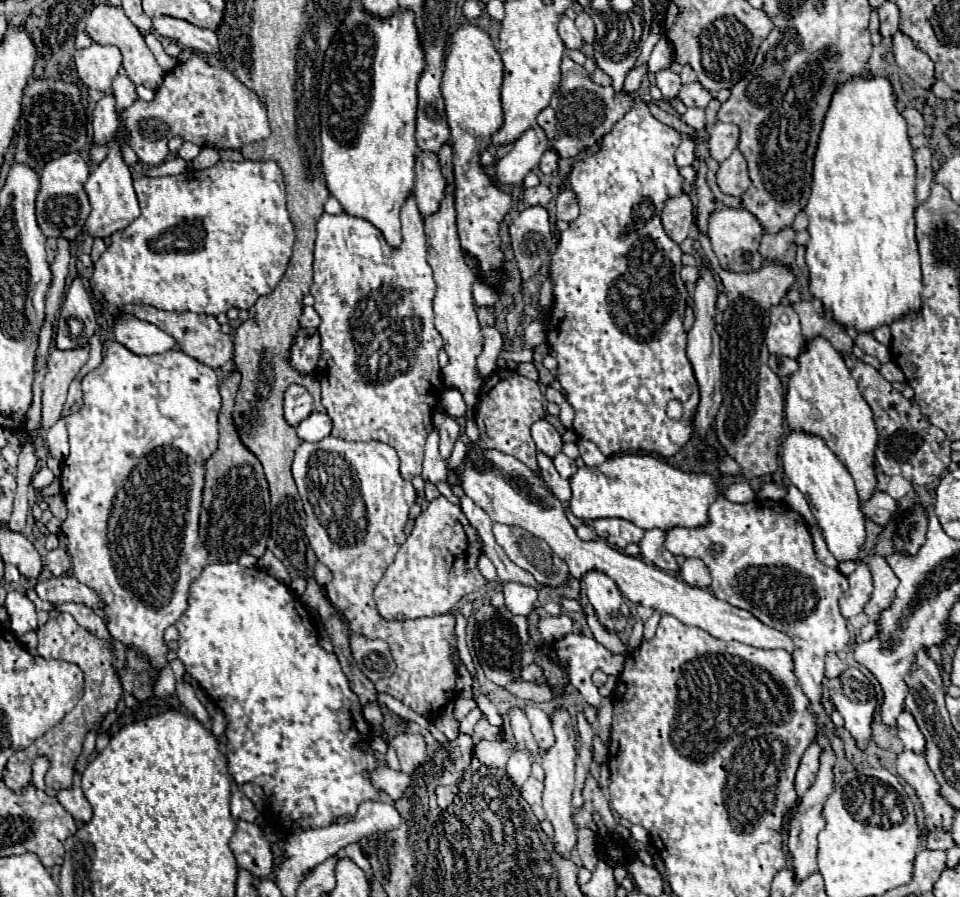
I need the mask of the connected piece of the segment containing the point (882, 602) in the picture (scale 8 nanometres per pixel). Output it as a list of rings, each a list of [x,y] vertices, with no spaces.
[[[862,550],[860,558],[868,560],[868,566],[872,570],[872,578],[874,578],[874,592],[872,592],[868,604],[864,606],[864,614],[868,614],[870,618],[876,618],[876,614],[880,610],[890,606],[890,602],[894,598],[894,590],[898,586],[898,578],[892,574],[892,568],[888,566],[888,562],[882,556]]]

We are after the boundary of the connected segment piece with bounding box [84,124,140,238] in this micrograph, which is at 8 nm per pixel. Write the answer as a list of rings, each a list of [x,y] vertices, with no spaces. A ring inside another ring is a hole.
[[[120,124],[120,130],[118,134],[108,142],[108,156],[104,158],[104,162],[100,162],[88,176],[88,182],[86,182],[86,194],[90,198],[90,206],[92,206],[92,212],[88,216],[88,222],[86,222],[86,230],[96,238],[108,238],[112,236],[116,230],[124,230],[124,226],[128,226],[134,218],[140,216],[140,206],[138,206],[138,200],[136,200],[136,192],[134,192],[134,186],[132,186],[132,174],[130,174],[130,168],[128,164],[124,162],[122,158],[122,152],[120,148],[128,142],[128,136],[126,136],[126,128],[124,124]]]

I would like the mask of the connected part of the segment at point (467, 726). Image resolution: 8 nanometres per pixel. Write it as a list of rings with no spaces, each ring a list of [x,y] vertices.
[[[474,708],[474,710],[460,722],[460,732],[470,736],[470,734],[472,734],[472,728],[474,728],[474,724],[480,720],[480,716],[482,716],[482,712],[480,712],[478,708]]]

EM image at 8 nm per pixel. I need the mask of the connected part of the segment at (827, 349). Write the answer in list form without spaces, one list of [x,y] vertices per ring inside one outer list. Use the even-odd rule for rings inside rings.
[[[814,338],[800,354],[798,364],[798,372],[792,374],[788,382],[786,422],[794,432],[806,432],[822,438],[852,474],[860,502],[866,502],[876,488],[874,450],[878,446],[878,432],[872,410],[862,398],[842,356],[828,340]]]

